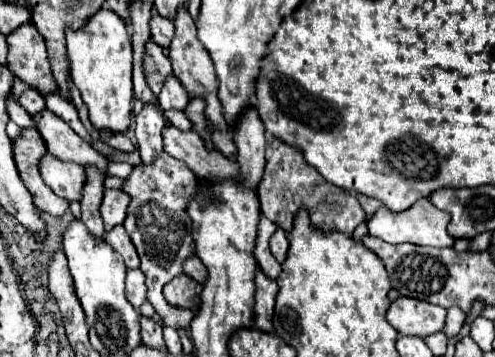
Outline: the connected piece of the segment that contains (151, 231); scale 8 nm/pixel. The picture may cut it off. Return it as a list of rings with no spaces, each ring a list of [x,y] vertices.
[[[161,153],[151,163],[141,163],[133,167],[131,175],[125,179],[121,191],[125,191],[131,197],[131,203],[127,207],[127,217],[123,221],[125,231],[129,233],[137,255],[141,259],[141,271],[145,273],[145,285],[147,285],[147,299],[153,303],[155,311],[161,315],[165,325],[171,327],[189,327],[193,319],[191,309],[171,307],[165,299],[161,289],[171,281],[173,277],[183,273],[183,261],[189,255],[195,255],[195,243],[191,237],[191,219],[185,213],[185,203],[189,203],[191,193],[195,193],[197,177],[189,167],[173,159],[167,153]]]

